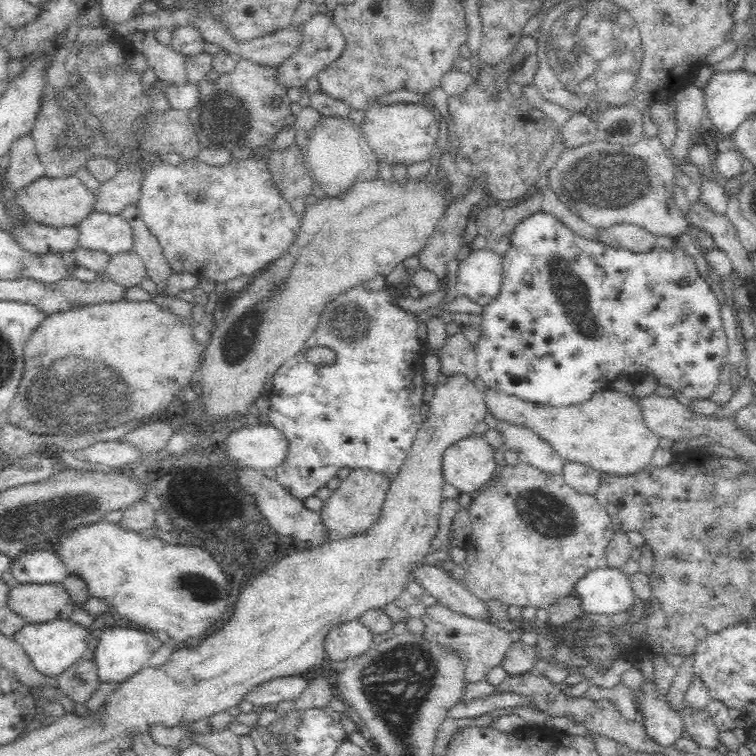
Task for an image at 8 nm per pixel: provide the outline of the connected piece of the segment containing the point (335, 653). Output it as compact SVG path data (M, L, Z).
M360 620L337 624L325 638L325 655L332 660L355 659L372 646L374 633Z

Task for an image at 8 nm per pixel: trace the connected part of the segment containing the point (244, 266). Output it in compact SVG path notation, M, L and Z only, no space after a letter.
M264 156L234 157L228 164L215 167L204 164L198 158L185 159L179 165L164 160L148 162L137 205L146 226L159 240L172 273L188 272L195 277L214 280L222 287L227 280L239 276L253 277L290 248L300 232L301 220L272 185L265 161Z

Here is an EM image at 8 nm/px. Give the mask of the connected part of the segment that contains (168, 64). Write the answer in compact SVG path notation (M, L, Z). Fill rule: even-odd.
M152 31L136 32L130 40L133 47L132 53L142 54L147 59L148 67L154 70L159 80L180 84L187 82L185 56L171 47L162 46L154 36Z

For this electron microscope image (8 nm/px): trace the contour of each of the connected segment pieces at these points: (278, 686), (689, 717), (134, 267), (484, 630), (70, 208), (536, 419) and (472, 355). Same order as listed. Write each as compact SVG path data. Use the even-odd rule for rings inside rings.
M300 674L271 680L250 691L245 700L261 707L268 704L277 705L282 700L294 700L311 683L312 676L312 674Z
M685 705L682 717L687 738L692 739L698 747L716 750L716 746L721 742L718 739L719 730L706 709L692 711L688 705Z
M133 250L108 255L108 262L103 270L104 275L122 286L140 286L147 277L147 269L142 259Z
M430 601L427 602L426 612L420 619L425 626L423 635L428 640L435 640L442 646L455 648L459 652L465 666L466 683L484 680L492 668L501 664L506 651L514 641L509 632L496 627L494 621L472 619Z
M74 174L68 176L42 175L32 184L17 190L15 202L19 204L37 223L62 228L78 225L95 210L97 196Z
M488 386L484 395L487 410L496 419L535 430L565 462L580 462L601 474L631 476L641 472L651 464L654 451L660 447L661 437L646 426L641 403L634 400L633 395L613 388L595 392L586 402L561 407L528 402Z
M458 332L454 336L449 336L433 354L439 358L441 372L448 377L453 374L461 374L471 381L476 378L478 369L475 345L470 343L464 334Z

